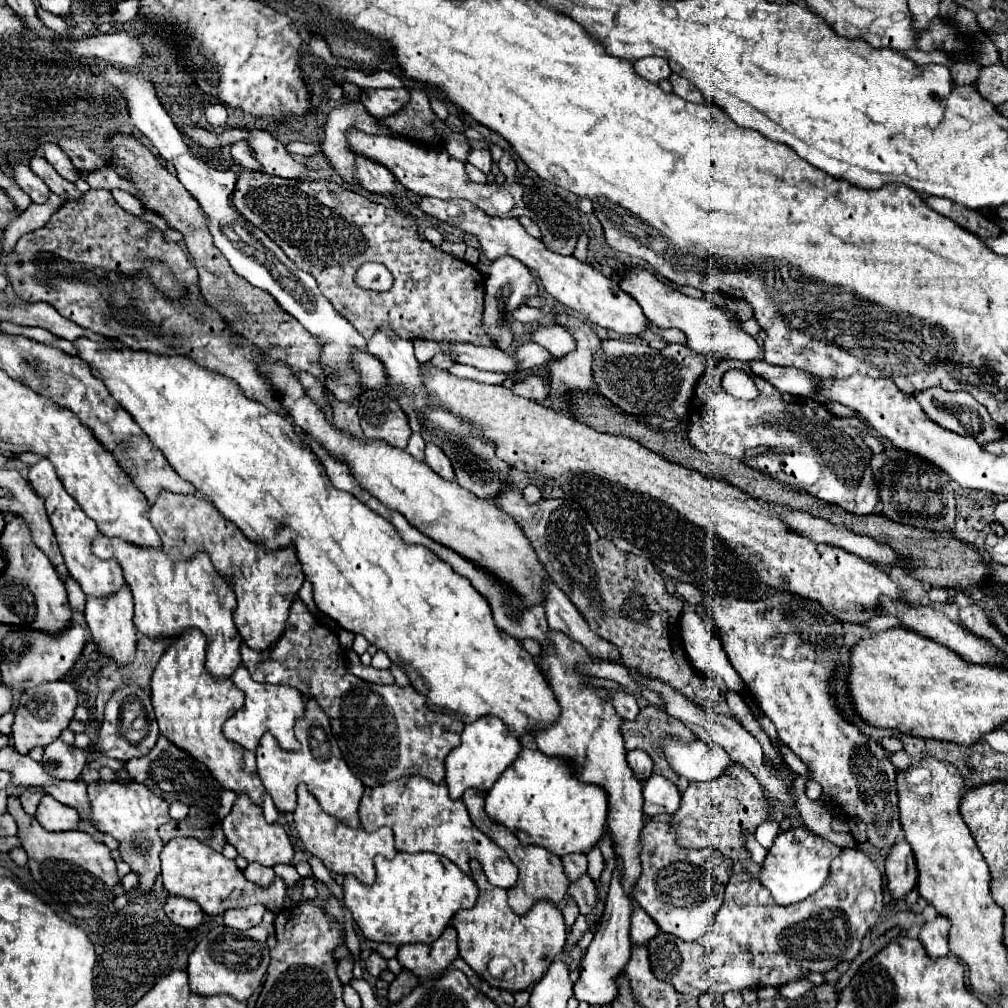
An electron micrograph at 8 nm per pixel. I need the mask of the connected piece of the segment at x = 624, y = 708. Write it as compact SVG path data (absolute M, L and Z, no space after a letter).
M611 691L611 701L615 705L615 709L619 709L619 713L627 719L627 721L633 721L639 713L639 705L635 701L633 695L629 693L617 693L617 691Z

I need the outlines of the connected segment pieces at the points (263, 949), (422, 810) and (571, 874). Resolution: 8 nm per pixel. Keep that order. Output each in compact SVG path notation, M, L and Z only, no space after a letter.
M271 913L263 919L261 925L239 931L231 927L213 927L193 949L189 955L189 987L197 995L231 995L233 999L245 1001L251 997L251 993L259 987L267 965L269 965L269 947L265 943L267 935L271 933Z
M409 775L367 789L359 803L361 825L367 831L375 831L381 825L387 825L395 833L395 847L399 851L419 853L431 851L451 859L463 873L469 873L469 859L477 859L489 879L489 883L509 889L515 885L517 869L503 849L495 841L489 841L475 823L471 821L463 799L451 799L449 789L443 783L433 783L427 777Z
M569 853L569 855L563 855L561 861L563 861L563 867L565 867L565 875L569 879L575 879L575 877L579 877L579 873L587 871L585 853Z

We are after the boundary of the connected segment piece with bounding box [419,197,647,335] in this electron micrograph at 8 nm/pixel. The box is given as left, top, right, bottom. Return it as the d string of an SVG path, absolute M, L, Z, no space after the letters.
M423 197L419 207L437 217L439 221L451 223L471 235L475 235L481 241L483 253L495 261L501 255L511 255L515 259L519 259L523 265L527 265L531 271L539 273L543 287L563 305L579 311L581 315L585 315L591 323L601 325L605 329L613 329L617 333L623 335L639 335L647 329L647 319L643 315L643 311L639 309L639 303L633 301L631 295L623 293L621 287L607 279L603 273L599 273L597 269L593 269L591 265L585 265L581 261L577 261L575 257L565 257L559 253L553 253L551 249L545 247L545 243L541 239L531 237L525 227L519 223L519 219L515 217L505 217L502 219L489 219L485 215L485 211L481 211L475 203L467 201L467 199L449 199L449 201L441 201L441 199L431 199L431 197Z

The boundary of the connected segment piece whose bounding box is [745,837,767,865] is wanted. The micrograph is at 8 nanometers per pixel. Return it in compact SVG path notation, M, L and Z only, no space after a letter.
M749 837L745 845L747 845L747 849L751 851L751 859L753 859L755 863L759 863L759 865L761 865L761 863L763 863L763 859L767 857L767 851L765 851L757 841L755 841L755 837Z

